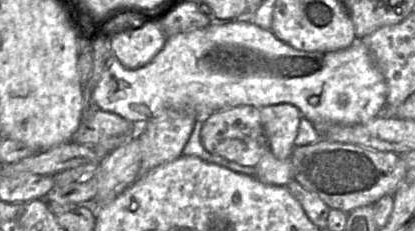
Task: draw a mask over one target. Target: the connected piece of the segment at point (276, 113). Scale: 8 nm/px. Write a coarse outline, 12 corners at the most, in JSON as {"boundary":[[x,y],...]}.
{"boundary":[[261,107],[271,153],[288,159],[295,148],[299,110]]}

